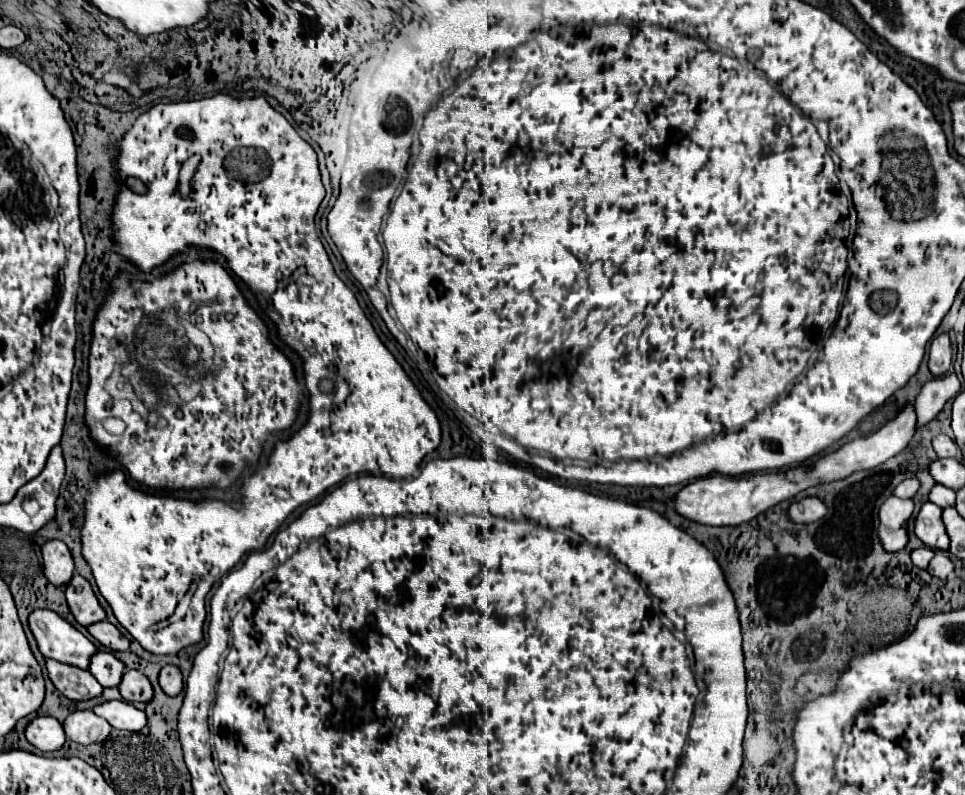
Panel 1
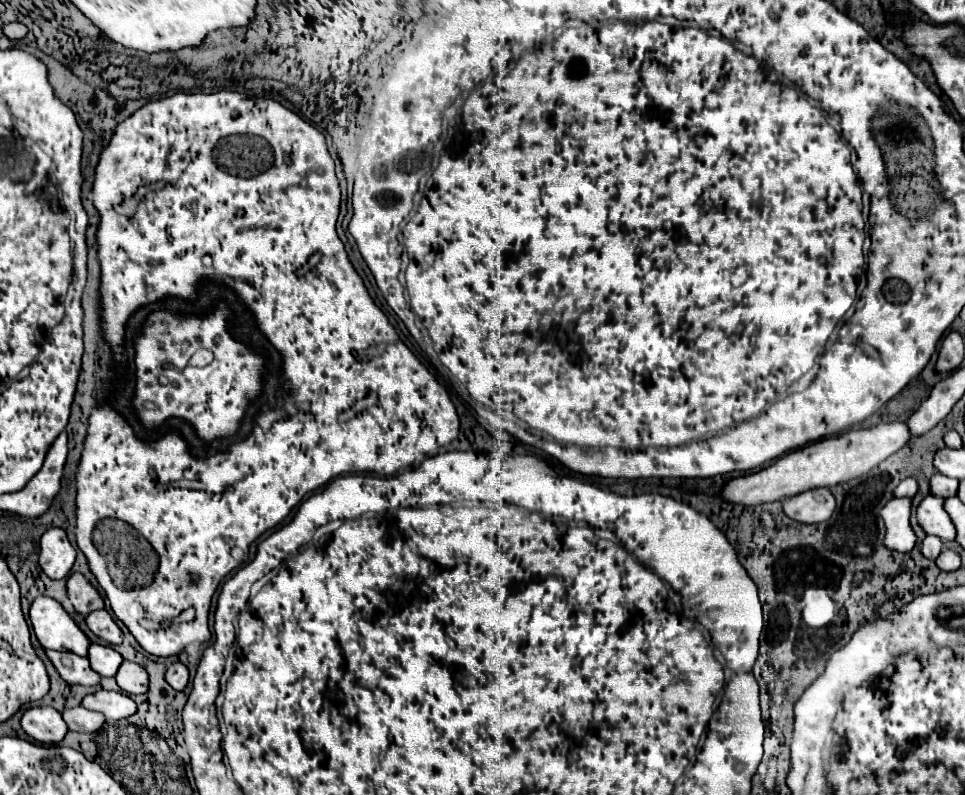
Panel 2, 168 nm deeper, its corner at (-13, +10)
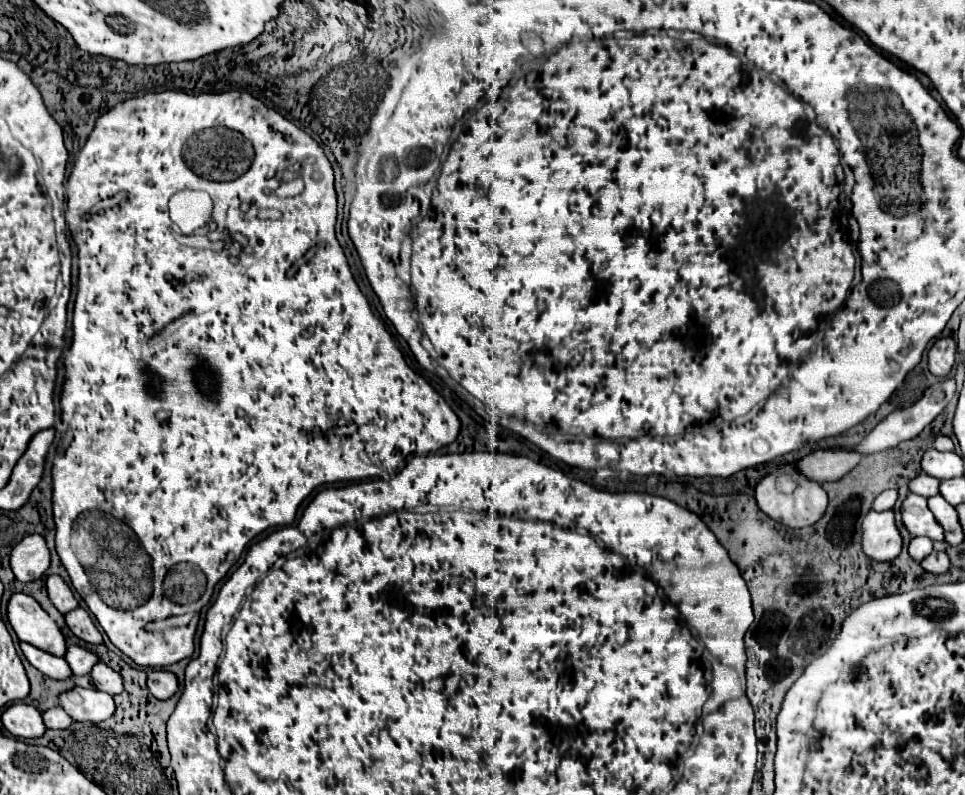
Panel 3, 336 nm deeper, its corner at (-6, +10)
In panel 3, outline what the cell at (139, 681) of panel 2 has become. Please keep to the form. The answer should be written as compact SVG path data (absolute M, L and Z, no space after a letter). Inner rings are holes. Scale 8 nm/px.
M95 664L93 672L91 672L91 680L95 684L97 690L103 690L107 694L121 694L123 692L123 680L121 676L117 676L117 672L113 672L113 668L109 668L107 664Z

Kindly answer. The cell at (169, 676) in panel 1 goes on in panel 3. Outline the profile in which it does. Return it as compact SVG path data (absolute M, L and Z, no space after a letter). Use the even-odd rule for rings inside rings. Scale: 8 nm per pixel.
M151 670L147 678L147 686L155 698L165 700L177 692L177 676L167 670Z

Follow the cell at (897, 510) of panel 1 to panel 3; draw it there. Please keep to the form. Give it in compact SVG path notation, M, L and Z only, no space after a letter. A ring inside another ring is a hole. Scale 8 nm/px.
M869 510L863 520L863 552L879 562L887 562L901 552L901 534L895 526L893 510Z

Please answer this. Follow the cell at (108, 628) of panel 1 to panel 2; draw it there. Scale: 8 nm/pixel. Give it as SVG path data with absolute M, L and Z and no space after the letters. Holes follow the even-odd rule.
M94 610L86 616L88 628L106 644L122 644L122 630L106 610Z

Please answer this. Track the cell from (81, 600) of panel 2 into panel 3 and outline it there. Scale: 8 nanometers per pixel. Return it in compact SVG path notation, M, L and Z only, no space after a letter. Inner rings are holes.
M49 576L47 578L47 592L49 592L51 602L55 604L55 608L61 614L67 614L67 612L79 608L77 598L73 596L73 590L67 586L67 582L61 576Z

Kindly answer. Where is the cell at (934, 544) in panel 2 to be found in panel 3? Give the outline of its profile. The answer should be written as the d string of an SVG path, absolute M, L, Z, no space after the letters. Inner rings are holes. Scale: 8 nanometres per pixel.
M913 538L909 544L909 554L911 558L915 558L917 562L921 562L925 556L929 556L933 552L933 542L929 538Z

